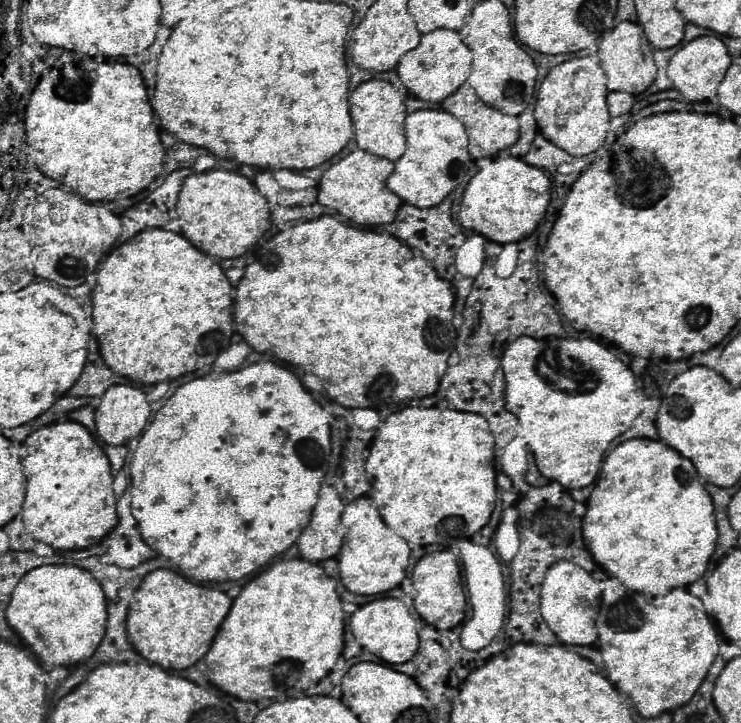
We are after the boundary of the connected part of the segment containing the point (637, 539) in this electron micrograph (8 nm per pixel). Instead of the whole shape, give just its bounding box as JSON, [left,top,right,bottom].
[583,438,717,596]

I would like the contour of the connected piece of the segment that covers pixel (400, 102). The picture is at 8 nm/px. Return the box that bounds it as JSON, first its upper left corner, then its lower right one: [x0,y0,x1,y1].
[351,78,407,160]

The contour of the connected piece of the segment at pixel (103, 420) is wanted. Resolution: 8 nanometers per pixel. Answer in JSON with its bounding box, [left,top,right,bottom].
[95,384,151,444]

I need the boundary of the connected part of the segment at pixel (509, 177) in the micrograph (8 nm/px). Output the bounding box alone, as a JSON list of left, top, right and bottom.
[459,154,549,244]

